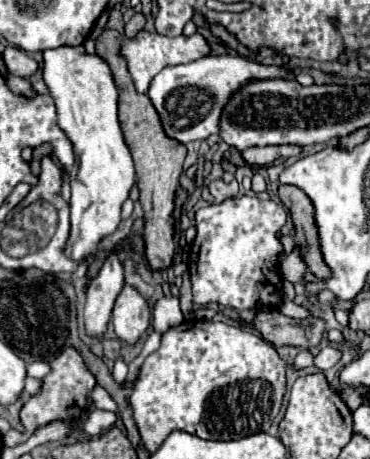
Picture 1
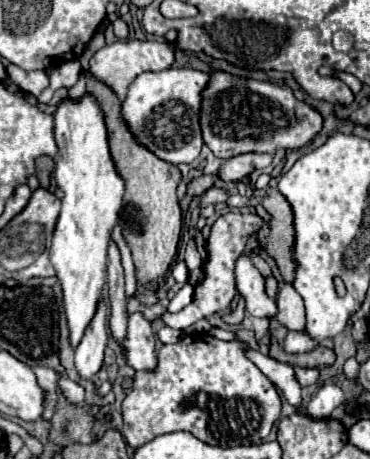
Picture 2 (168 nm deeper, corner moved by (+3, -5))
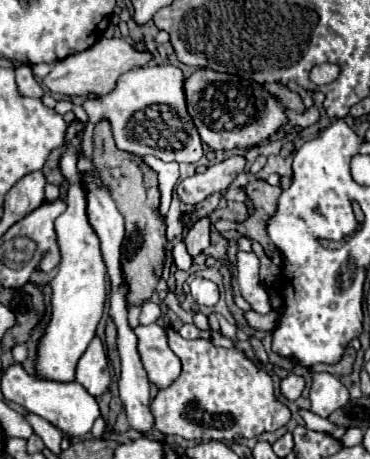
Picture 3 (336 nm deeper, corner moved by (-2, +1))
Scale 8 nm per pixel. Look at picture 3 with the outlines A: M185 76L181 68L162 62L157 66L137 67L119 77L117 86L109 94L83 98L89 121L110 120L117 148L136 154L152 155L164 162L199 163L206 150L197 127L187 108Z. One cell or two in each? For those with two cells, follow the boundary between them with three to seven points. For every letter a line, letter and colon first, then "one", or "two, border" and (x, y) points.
A: one

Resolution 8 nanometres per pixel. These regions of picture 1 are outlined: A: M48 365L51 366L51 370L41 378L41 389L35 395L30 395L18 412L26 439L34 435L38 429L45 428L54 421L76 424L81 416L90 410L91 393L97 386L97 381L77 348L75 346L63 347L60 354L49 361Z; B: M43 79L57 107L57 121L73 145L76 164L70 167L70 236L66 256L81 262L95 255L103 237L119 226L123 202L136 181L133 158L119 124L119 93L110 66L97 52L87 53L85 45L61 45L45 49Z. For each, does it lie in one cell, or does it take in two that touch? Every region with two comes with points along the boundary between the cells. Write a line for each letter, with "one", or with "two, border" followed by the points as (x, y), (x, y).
A: one
B: one

